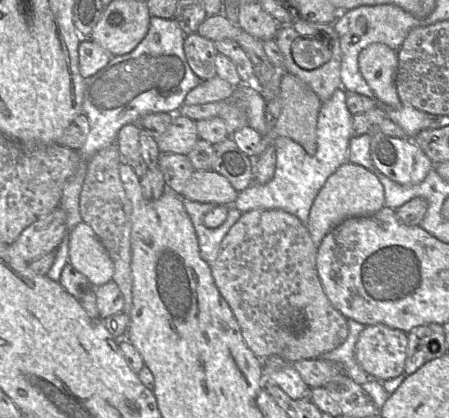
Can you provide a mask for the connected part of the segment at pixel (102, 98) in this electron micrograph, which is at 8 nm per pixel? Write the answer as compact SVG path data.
M151 16L146 36L131 52L113 56L96 74L84 79L82 113L88 118L90 130L81 148L75 174L67 181L59 202L66 213L66 225L71 230L83 222L79 210L80 192L86 175L86 165L98 151L114 144L118 131L150 112L175 114L190 90L200 79L190 68L183 50L185 34L174 19Z

